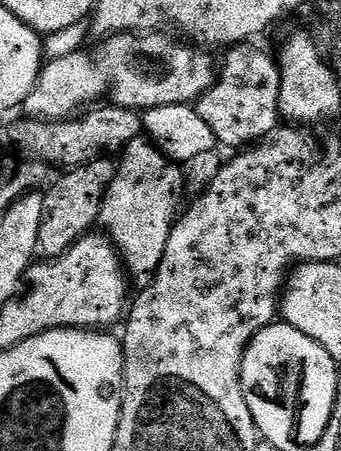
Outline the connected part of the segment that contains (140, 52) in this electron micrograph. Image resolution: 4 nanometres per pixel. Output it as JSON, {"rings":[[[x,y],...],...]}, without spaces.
{"rings":[[[145,31],[140,35],[130,32],[114,33],[112,37],[104,38],[97,43],[101,45],[94,47],[93,54],[78,51],[71,55],[63,55],[63,59],[46,60],[31,95],[27,95],[23,106],[24,112],[29,112],[26,114],[33,119],[60,121],[68,118],[72,114],[69,112],[80,105],[88,106],[90,103],[100,102],[100,97],[105,92],[109,92],[108,100],[112,104],[138,111],[154,109],[160,105],[188,105],[196,102],[197,98],[202,97],[214,83],[215,61],[213,65],[204,48],[194,47],[176,36],[168,36],[173,35],[165,31]]]}

